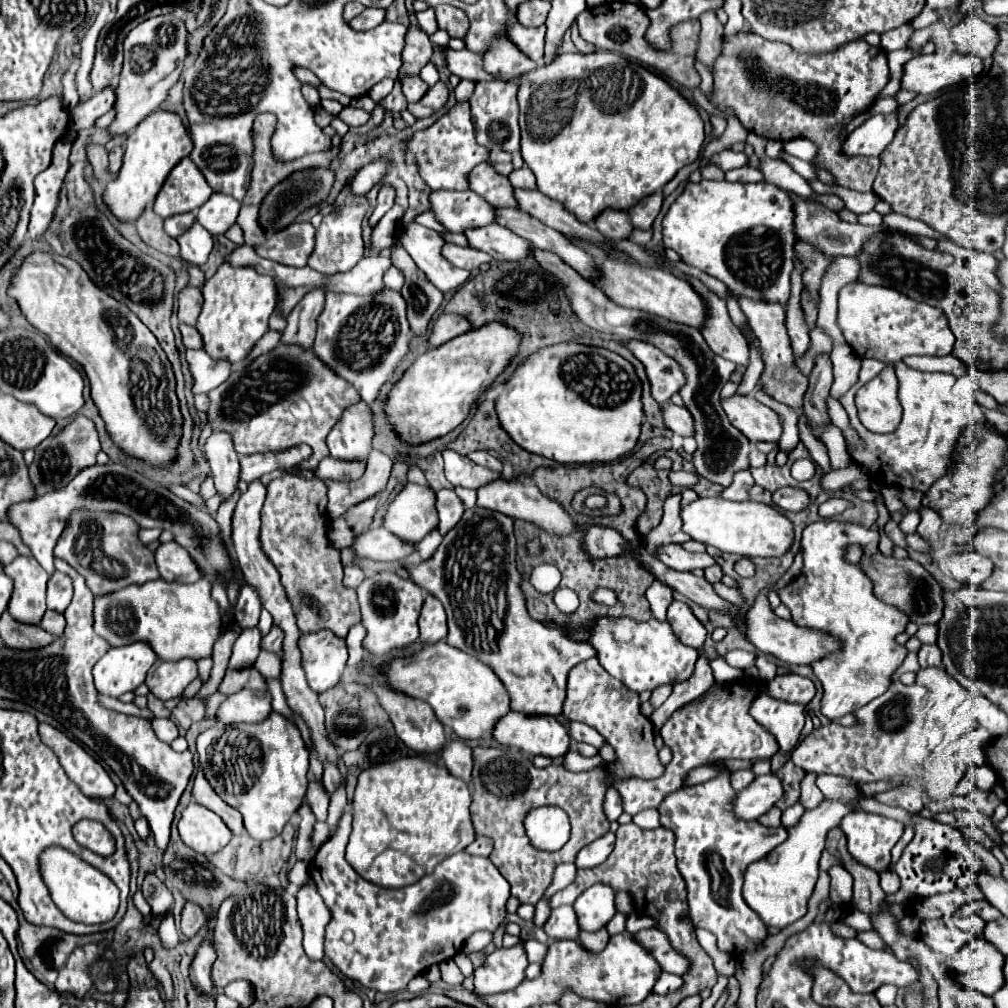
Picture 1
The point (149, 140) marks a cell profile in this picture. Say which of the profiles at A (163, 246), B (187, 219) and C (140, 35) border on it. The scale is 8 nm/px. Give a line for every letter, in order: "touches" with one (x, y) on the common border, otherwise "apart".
A: touches (142, 212)
B: apart
C: touches (143, 119)

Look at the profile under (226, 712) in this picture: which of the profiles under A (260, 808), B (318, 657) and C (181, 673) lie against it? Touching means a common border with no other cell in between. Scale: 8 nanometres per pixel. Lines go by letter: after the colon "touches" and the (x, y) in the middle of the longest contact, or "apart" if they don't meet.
A: touches (245, 722)
B: apart
C: apart

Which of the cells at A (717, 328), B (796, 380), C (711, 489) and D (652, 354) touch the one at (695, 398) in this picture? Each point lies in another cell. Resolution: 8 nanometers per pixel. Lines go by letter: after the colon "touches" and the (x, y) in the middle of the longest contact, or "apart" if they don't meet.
A: touches (714, 352)
B: apart
C: touches (712, 481)
D: touches (665, 354)

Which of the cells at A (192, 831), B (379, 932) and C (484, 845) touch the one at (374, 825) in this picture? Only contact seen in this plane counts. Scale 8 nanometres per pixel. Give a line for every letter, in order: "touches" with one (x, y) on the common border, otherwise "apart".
A: apart
B: touches (380, 884)
C: touches (470, 842)

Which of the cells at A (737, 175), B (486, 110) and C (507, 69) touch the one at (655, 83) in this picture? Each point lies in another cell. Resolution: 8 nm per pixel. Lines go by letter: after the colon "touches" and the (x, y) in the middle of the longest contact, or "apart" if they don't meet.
A: apart
B: touches (518, 115)
C: touches (528, 72)

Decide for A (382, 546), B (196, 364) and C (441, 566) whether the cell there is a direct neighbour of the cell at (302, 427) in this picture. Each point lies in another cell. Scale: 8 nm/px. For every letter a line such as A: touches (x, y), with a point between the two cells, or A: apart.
A: apart
B: touches (223, 381)
C: apart

